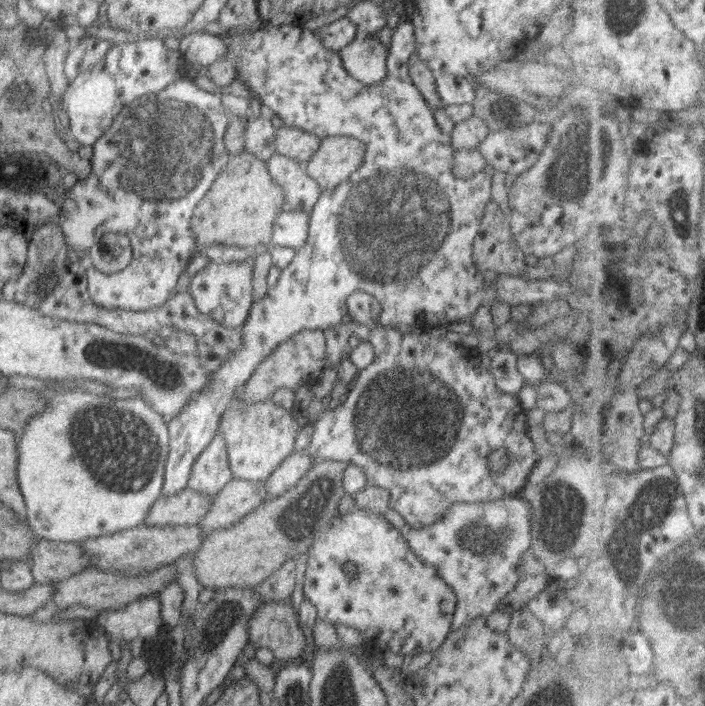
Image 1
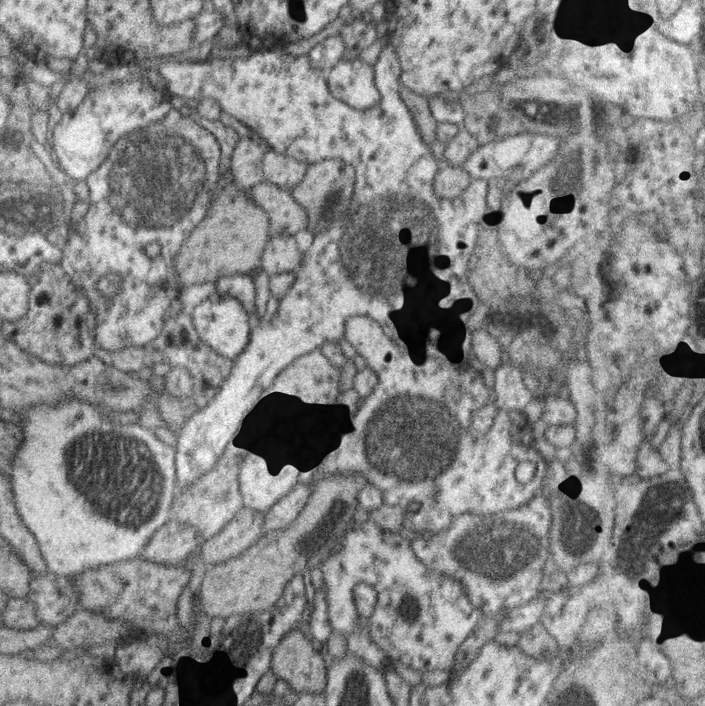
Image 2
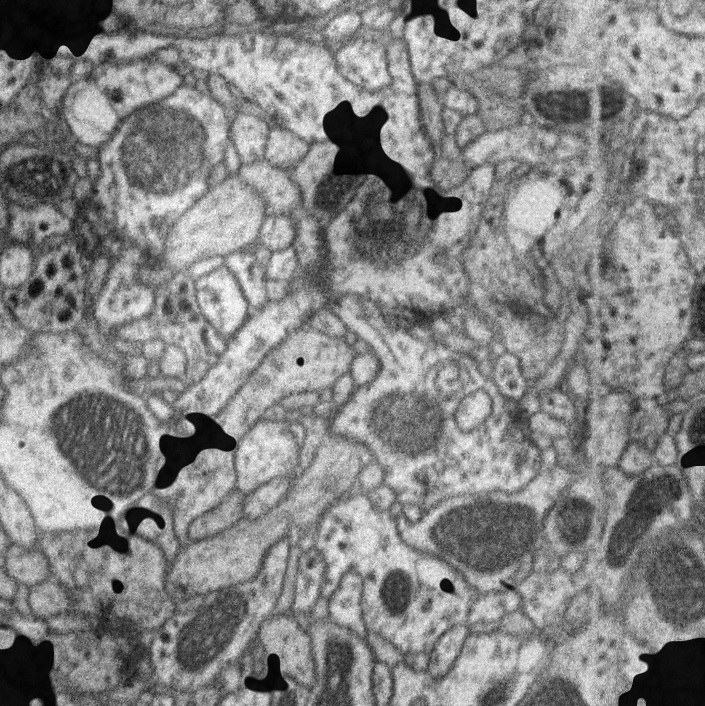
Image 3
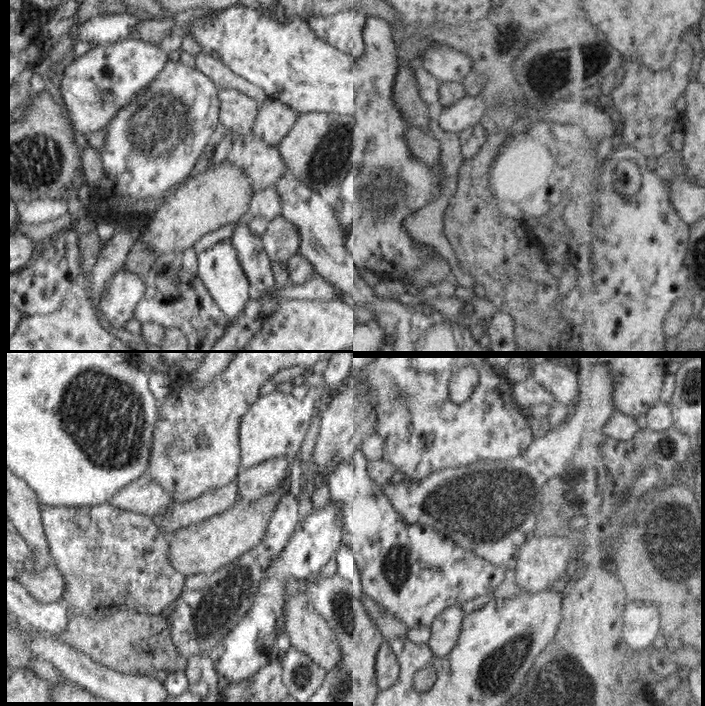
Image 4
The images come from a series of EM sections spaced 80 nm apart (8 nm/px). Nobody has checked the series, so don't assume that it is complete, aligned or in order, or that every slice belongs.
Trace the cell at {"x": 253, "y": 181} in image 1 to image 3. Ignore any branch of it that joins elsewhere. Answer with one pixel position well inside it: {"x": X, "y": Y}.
{"x": 229, "y": 218}

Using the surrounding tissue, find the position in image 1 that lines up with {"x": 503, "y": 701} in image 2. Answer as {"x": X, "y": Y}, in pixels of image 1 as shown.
{"x": 485, "y": 687}

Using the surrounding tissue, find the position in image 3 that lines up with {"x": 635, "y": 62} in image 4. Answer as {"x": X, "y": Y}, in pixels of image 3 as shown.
{"x": 654, "y": 107}

